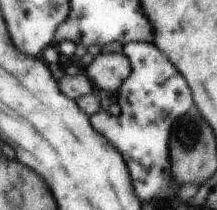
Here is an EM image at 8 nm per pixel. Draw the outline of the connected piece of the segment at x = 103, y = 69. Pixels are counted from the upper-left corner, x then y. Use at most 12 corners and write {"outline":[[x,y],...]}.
{"outline":[[99,53],[84,71],[104,95],[130,78],[124,54]]}

